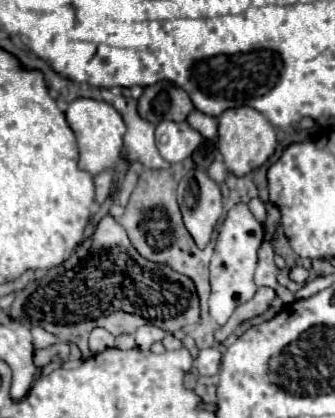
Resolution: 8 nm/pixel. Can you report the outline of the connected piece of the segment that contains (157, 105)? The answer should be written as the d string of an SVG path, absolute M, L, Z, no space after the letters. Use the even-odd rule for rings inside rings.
M162 81L144 89L138 99L138 111L142 119L158 125L162 119L184 121L194 111L194 105L184 89Z

